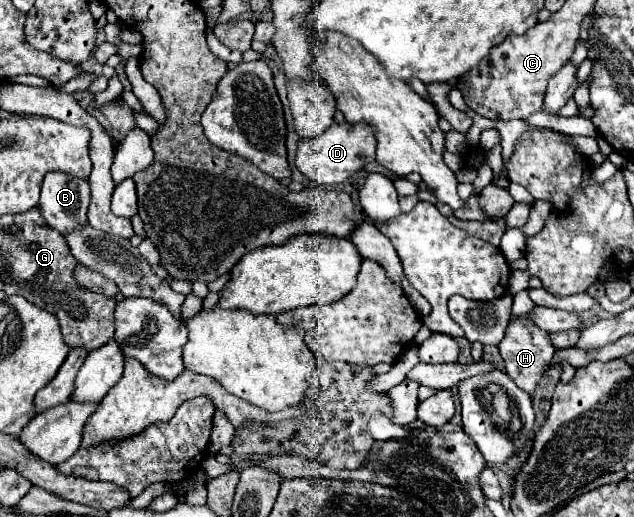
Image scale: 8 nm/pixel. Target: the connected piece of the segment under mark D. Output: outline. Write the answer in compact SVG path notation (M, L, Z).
M332 123L320 137L302 139L298 143L298 155L296 165L298 169L312 181L320 185L340 185L346 179L350 179L356 171L360 171L366 163L376 159L376 129L368 123Z

